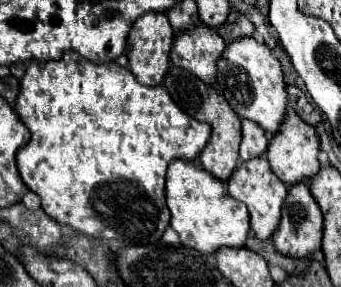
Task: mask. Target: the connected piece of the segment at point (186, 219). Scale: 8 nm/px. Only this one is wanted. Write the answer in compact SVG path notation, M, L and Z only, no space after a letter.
M172 160L166 174L166 204L172 214L170 226L178 232L182 244L198 252L212 254L220 246L240 248L248 238L250 218L246 206L226 194L226 184L210 172L204 172L196 162Z

